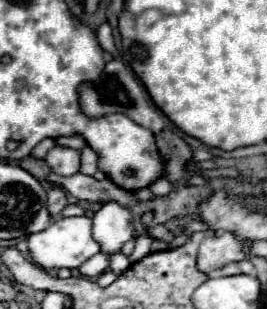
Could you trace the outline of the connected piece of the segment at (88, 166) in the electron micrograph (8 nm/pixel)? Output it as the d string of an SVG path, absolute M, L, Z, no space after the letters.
M84 145L80 171L82 171L84 175L94 175L96 169L98 169L98 155L96 155L96 151L94 151L90 145Z

